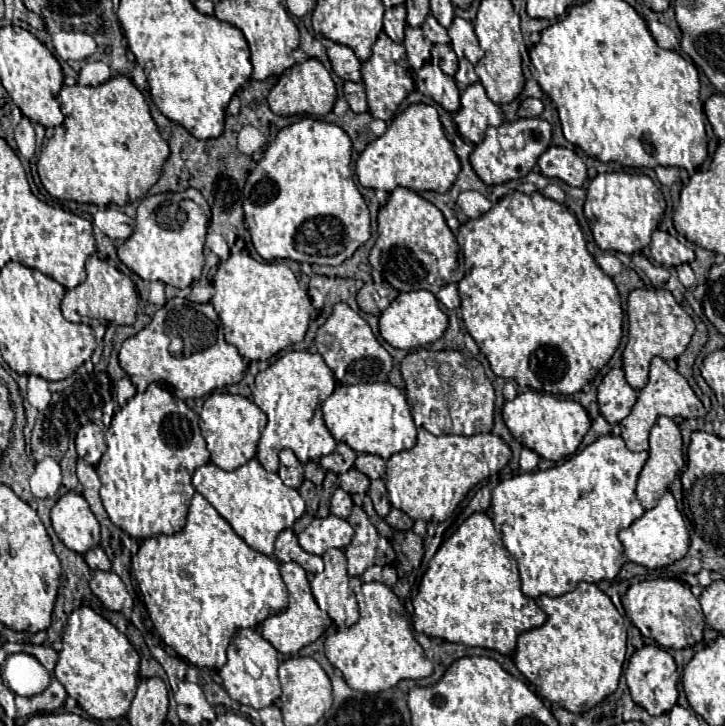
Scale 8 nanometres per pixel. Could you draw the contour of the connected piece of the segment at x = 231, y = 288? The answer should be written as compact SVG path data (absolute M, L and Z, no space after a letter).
M241 251L237 255L231 255L225 263L219 265L215 277L213 277L215 295L211 299L223 331L225 341L235 345L239 353L249 361L267 361L285 347L299 343L309 327L309 311L311 311L311 299L307 291L303 291L297 283L297 277L285 263L257 263L247 251Z

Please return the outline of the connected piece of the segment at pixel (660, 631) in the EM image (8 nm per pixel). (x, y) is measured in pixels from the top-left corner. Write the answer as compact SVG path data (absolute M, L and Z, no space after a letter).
M653 579L631 585L623 597L625 615L643 633L643 637L657 641L665 649L693 647L703 639L705 619L699 601L691 593L689 585L677 579Z

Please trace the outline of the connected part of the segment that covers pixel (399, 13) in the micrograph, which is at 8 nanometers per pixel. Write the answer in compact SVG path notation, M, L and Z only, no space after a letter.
M397 5L385 11L385 33L395 41L401 43L403 41L403 29L405 29L405 7Z

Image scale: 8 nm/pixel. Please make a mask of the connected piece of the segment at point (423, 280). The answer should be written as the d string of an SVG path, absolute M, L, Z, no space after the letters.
M397 187L389 195L387 205L379 211L377 225L379 237L369 253L369 263L397 291L427 289L437 293L439 285L459 283L463 279L461 249L447 227L443 213L415 191Z

